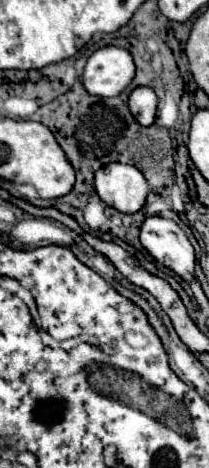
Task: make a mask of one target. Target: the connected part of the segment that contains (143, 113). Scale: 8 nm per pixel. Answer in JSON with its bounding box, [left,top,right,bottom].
[129,87,157,125]

